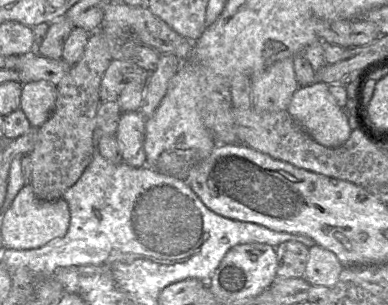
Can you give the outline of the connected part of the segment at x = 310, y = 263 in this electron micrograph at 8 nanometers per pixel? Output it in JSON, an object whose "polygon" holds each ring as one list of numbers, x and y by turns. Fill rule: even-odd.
{"polygon":[[319,245,309,248,305,278,311,285,332,288,339,279,343,264,330,250]]}

